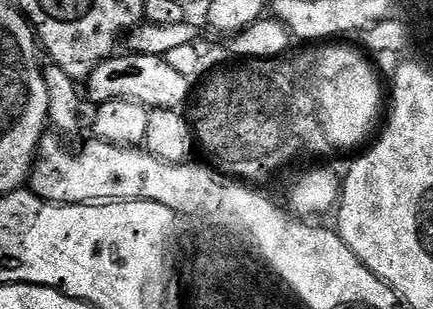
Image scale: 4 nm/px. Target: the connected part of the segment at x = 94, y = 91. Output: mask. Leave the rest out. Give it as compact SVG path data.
M116 53L104 63L99 63L97 69L93 69L93 73L85 81L85 95L86 98L88 95L95 105L114 99L124 99L137 101L148 109L174 111L182 108L182 103L187 98L192 98L193 83L192 80L181 77L181 73L177 73L177 69L173 69L173 65L169 65L164 57Z

